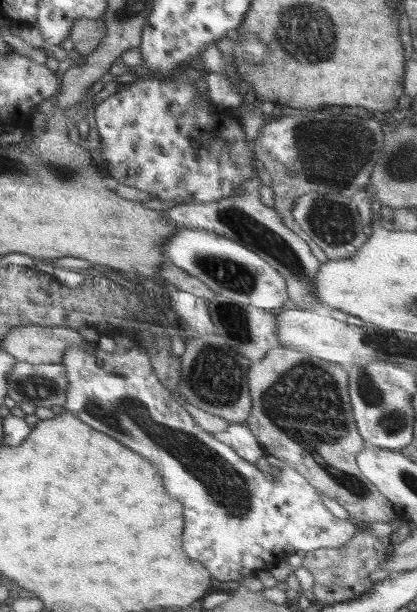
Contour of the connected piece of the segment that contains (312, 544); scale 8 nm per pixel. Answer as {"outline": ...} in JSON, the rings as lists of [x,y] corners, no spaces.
{"outline":[[[135,345],[129,348],[124,354],[115,354],[113,352],[107,352],[107,350],[100,350],[99,348],[87,352],[87,350],[75,346],[75,348],[67,348],[63,352],[63,360],[59,363],[63,365],[63,370],[65,370],[69,384],[68,390],[65,391],[66,402],[61,407],[61,410],[67,410],[73,413],[81,422],[87,424],[87,426],[109,435],[123,446],[129,448],[129,450],[137,452],[137,454],[140,454],[143,458],[147,458],[149,462],[153,463],[153,466],[157,468],[157,472],[163,478],[163,486],[165,486],[169,498],[179,500],[183,504],[183,518],[185,518],[183,550],[185,550],[185,554],[189,554],[189,558],[193,558],[193,560],[199,560],[209,570],[211,576],[223,582],[224,585],[228,580],[241,581],[244,576],[253,576],[257,570],[266,570],[267,572],[273,570],[277,564],[281,564],[281,562],[288,558],[287,546],[293,546],[296,551],[303,550],[303,552],[309,552],[323,547],[332,549],[343,546],[343,544],[358,532],[355,525],[349,519],[343,520],[331,514],[329,509],[323,505],[323,501],[319,497],[320,492],[311,486],[301,474],[297,474],[295,470],[287,468],[285,476],[273,476],[271,472],[265,474],[265,472],[257,468],[255,463],[250,463],[243,459],[231,446],[222,443],[219,439],[213,437],[210,432],[205,431],[201,426],[197,425],[193,417],[191,417],[191,414],[174,400],[171,390],[163,386],[158,380],[145,347]]]}

